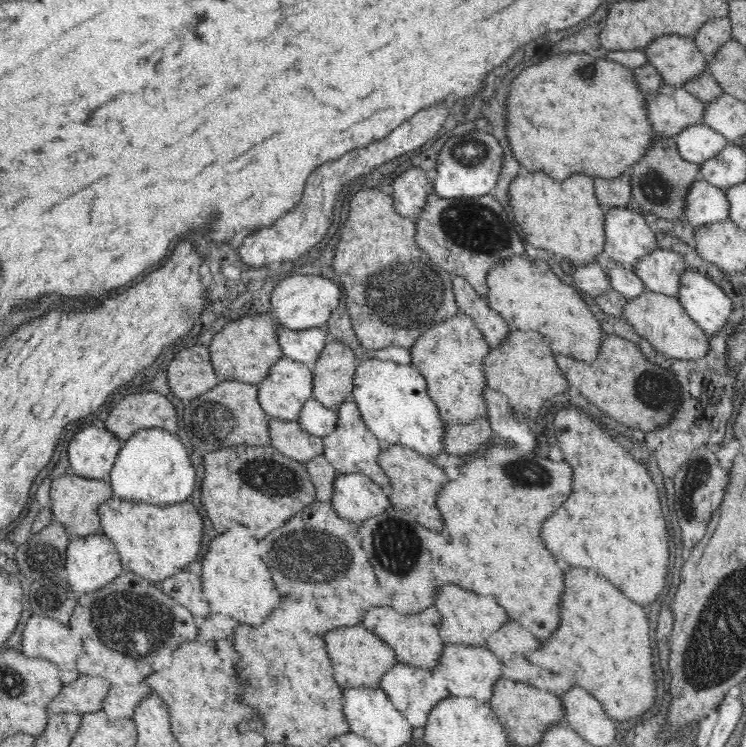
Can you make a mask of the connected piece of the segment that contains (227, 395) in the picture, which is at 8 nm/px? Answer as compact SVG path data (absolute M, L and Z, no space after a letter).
M220 381L204 395L186 403L182 420L184 420L182 440L186 440L186 448L190 448L190 440L198 448L198 424L206 428L206 436L214 436L214 440L221 448L240 444L270 445L269 417L260 407L257 384Z

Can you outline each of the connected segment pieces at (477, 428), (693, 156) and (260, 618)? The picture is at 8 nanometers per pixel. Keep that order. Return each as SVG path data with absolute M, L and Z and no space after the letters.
M477 419L468 425L445 424L444 452L454 455L468 455L479 452L486 445L495 442L490 422Z
M704 122L684 128L676 137L680 156L699 165L714 158L727 145L726 139Z
M226 532L218 538L214 538L208 546L208 552L202 560L202 574L200 580L202 583L202 591L206 595L206 599L210 602L210 608L212 612L216 614L236 614L236 620L244 620L248 626L262 625L262 622L270 616L270 612L274 608L278 608L282 602L280 602L280 596L278 596L278 590L274 586L274 580L272 580L272 572L268 570L266 562L262 560L262 556L258 554L258 542L252 540L252 538L246 538L246 536L240 536L240 534L232 534L232 532Z

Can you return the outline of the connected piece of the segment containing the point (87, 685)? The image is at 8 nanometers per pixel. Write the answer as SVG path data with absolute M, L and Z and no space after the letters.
M80 675L70 684L63 685L62 696L58 698L58 710L90 714L102 710L102 700L108 694L109 682L103 677Z

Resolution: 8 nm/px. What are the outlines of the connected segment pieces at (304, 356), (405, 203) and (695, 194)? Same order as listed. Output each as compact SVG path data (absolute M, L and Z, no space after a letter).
M278 325L278 343L282 347L282 354L292 360L301 362L311 368L316 364L324 344L330 336L323 329L313 328L305 331L288 330Z
M420 167L405 170L394 179L392 185L394 209L411 220L418 218L426 206L426 198L435 192L433 180Z
M699 178L690 184L684 206L685 221L695 228L729 220L730 201L726 190Z

